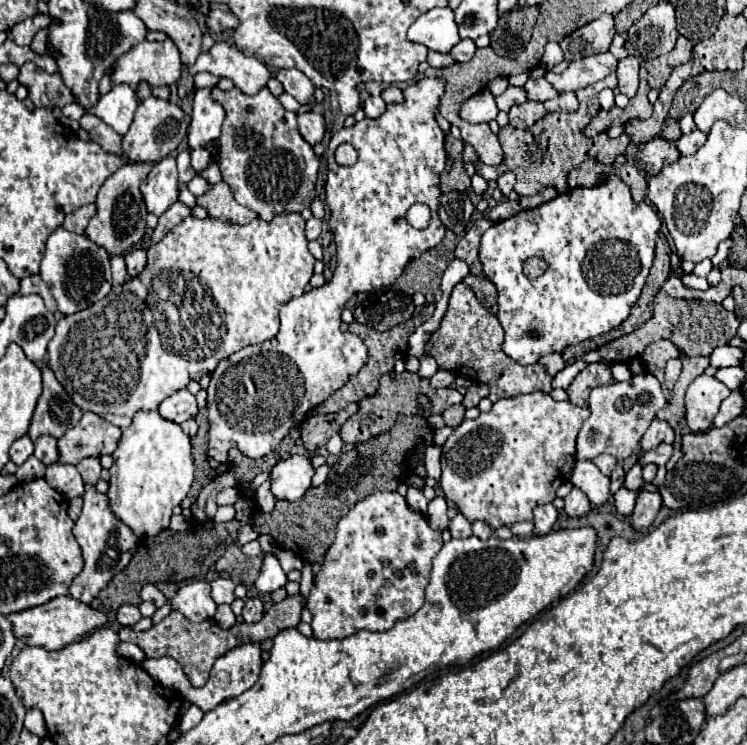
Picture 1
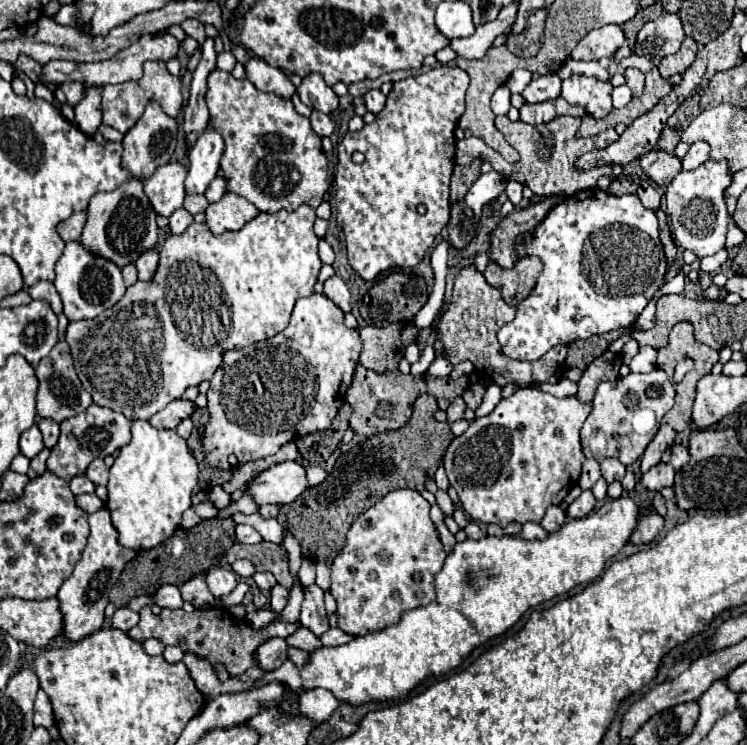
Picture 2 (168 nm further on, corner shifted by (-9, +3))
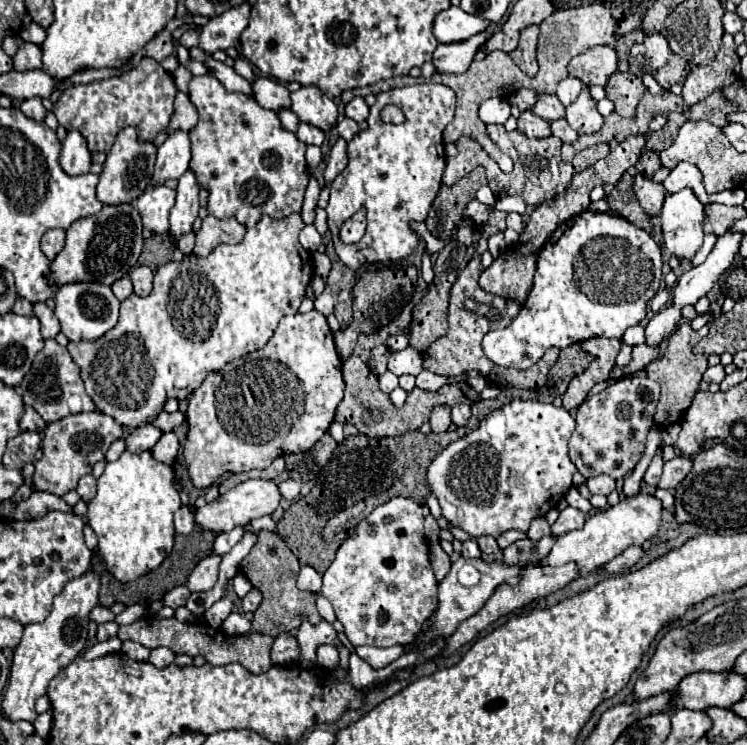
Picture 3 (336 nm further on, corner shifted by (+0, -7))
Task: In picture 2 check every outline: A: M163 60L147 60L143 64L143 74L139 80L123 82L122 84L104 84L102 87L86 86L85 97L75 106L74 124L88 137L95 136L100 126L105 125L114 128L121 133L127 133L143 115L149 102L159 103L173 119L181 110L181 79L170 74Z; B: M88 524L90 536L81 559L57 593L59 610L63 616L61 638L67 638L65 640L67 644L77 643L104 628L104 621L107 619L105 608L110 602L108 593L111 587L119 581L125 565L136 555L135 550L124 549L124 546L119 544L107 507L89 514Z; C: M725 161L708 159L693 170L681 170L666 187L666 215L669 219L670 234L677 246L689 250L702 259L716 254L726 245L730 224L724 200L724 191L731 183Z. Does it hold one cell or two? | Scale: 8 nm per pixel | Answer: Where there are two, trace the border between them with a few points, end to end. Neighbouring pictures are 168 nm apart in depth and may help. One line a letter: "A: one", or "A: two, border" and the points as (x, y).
A: two, border (101, 87), (99, 96), (102, 124)
B: one
C: one

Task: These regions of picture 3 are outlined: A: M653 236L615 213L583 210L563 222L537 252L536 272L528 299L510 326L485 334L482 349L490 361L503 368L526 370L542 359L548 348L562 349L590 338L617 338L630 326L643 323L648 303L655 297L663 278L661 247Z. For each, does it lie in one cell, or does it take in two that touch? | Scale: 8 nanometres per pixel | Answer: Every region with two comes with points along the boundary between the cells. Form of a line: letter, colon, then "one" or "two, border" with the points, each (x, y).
A: one

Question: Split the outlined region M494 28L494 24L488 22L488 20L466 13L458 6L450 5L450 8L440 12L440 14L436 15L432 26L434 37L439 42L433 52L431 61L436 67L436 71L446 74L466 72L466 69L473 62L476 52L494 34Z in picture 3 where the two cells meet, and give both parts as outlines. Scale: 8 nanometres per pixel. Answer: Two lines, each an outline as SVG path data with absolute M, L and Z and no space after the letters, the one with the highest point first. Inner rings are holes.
M450 5L450 8L436 15L432 31L439 43L451 44L468 40L491 24L488 20L464 12L458 6Z
M494 24L489 25L485 31L471 36L463 42L442 44L438 43L432 56L432 64L438 73L462 74L470 67L476 52L482 48L488 38L494 34Z

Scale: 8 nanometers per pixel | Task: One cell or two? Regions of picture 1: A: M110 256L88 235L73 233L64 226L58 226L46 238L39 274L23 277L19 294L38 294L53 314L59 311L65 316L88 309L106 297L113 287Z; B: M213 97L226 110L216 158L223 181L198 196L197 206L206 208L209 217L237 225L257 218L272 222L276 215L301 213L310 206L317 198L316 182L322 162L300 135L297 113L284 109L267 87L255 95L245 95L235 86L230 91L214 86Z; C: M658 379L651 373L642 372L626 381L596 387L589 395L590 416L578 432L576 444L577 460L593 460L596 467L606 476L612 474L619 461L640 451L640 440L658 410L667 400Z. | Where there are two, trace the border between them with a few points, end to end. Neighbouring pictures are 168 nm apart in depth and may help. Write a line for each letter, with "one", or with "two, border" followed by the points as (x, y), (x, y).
A: two, border (39, 273), (51, 292), (57, 310)
B: two, border (223, 179), (233, 197), (241, 204), (247, 206), (257, 217)
C: two, border (592, 459), (601, 452), (607, 452), (618, 461)

